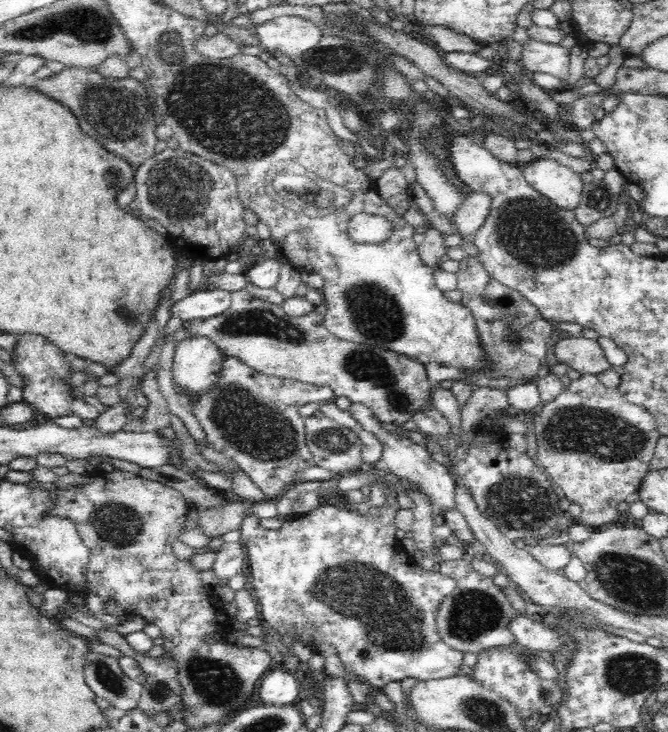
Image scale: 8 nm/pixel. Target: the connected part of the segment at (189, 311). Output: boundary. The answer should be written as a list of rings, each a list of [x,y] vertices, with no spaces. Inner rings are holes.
[[[222,289],[196,291],[176,301],[171,307],[171,316],[182,321],[200,320],[220,316],[230,308],[231,292]]]

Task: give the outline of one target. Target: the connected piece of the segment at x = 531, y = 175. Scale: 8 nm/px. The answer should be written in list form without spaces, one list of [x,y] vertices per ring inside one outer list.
[[[536,159],[521,166],[528,184],[548,202],[572,211],[580,204],[584,186],[580,174],[556,160]]]

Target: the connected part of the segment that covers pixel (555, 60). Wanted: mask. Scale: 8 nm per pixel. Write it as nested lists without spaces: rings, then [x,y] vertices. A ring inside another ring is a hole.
[[[528,40],[522,46],[520,67],[532,73],[540,72],[553,75],[562,82],[569,77],[570,50],[559,44],[547,44],[536,40]]]

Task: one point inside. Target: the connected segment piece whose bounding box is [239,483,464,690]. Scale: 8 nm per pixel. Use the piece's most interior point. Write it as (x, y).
(338, 576)

